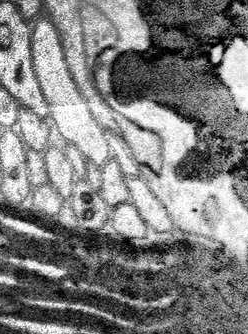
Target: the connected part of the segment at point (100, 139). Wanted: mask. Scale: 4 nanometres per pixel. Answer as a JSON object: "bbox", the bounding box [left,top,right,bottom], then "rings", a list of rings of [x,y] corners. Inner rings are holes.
{"bbox":[31,17,115,168],"rings":[[[48,17],[37,19],[32,24],[32,28],[31,57],[35,57],[35,73],[39,76],[39,85],[43,88],[43,95],[47,97],[49,119],[56,134],[60,138],[62,135],[66,139],[64,142],[77,155],[79,153],[87,162],[94,163],[94,168],[103,168],[115,159],[114,140],[109,131],[103,129],[103,125],[99,125],[97,118],[92,115],[83,93],[79,93],[79,85],[75,85],[75,77],[71,77],[71,65],[67,65],[67,53],[63,49],[63,37],[59,29]]]}

